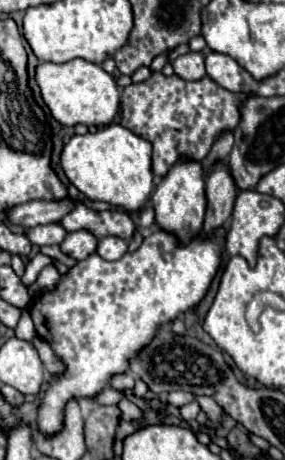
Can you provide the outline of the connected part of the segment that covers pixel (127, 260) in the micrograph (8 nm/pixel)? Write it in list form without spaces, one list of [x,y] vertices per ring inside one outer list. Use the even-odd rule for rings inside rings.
[[[156,230],[152,236],[144,238],[142,246],[134,254],[126,252],[116,262],[108,262],[98,254],[88,256],[86,260],[70,268],[70,272],[62,276],[62,282],[52,292],[46,292],[38,300],[34,300],[30,314],[36,332],[52,346],[52,350],[64,360],[68,368],[64,376],[50,378],[50,390],[42,398],[36,426],[44,434],[54,434],[62,428],[64,404],[70,398],[92,398],[94,394],[98,394],[102,388],[108,386],[112,374],[124,372],[128,368],[128,358],[154,338],[162,322],[174,320],[180,312],[194,308],[204,298],[220,266],[218,240],[222,234],[224,230],[216,230],[210,238],[198,236],[192,240],[192,244],[180,246],[172,234]]]

